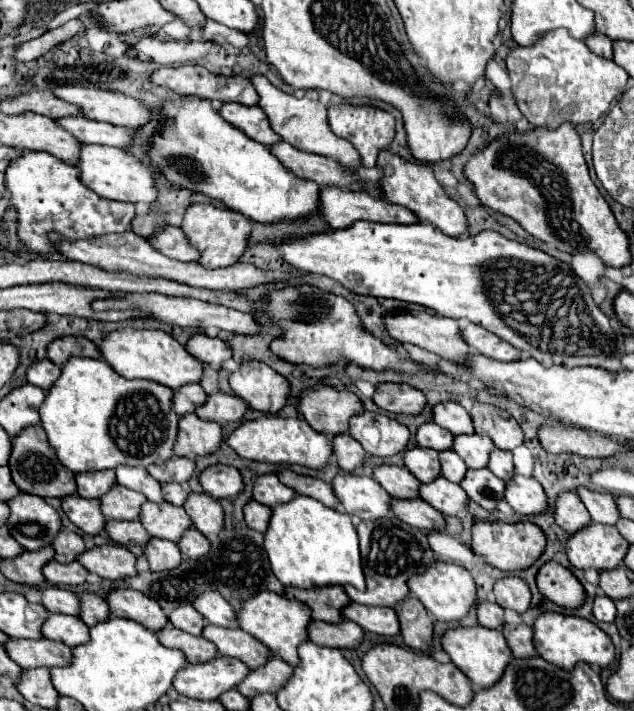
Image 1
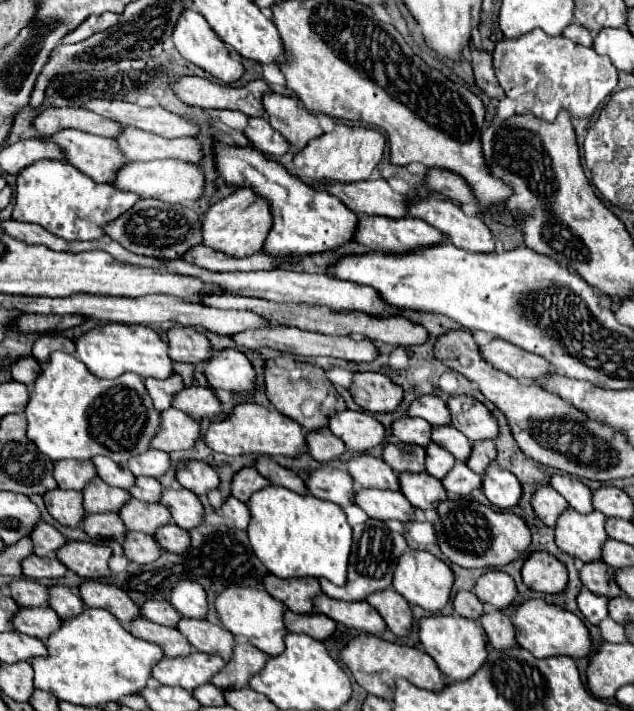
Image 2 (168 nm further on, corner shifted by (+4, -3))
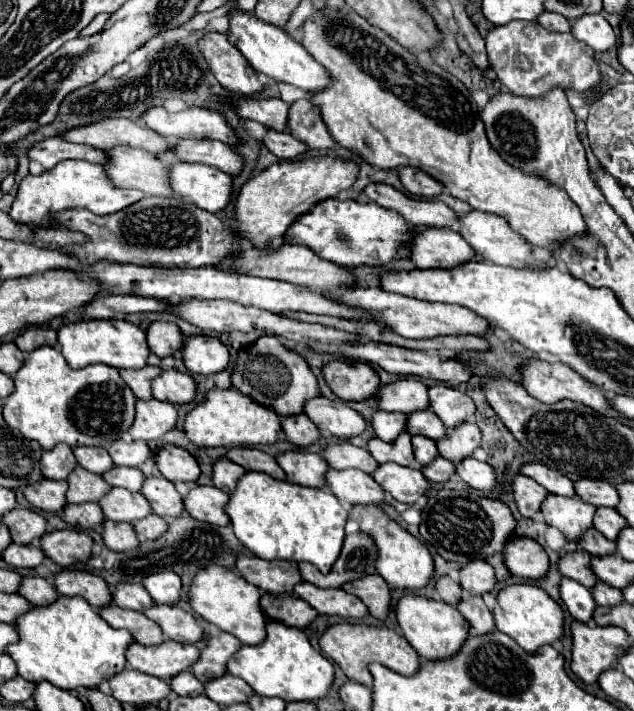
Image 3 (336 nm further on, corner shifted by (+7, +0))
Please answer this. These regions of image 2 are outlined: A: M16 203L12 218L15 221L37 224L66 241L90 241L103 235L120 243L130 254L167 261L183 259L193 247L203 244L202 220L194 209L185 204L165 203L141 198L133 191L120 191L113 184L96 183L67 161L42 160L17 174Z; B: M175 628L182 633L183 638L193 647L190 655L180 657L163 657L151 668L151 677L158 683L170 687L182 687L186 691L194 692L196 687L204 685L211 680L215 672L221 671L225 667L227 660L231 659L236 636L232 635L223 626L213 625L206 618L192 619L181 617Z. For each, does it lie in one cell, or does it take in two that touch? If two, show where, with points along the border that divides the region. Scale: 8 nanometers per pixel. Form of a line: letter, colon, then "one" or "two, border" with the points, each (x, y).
A: two, border (141, 198), (128, 210), (110, 220), (101, 229), (104, 234)
B: two, border (193, 650), (216, 654), (226, 661)

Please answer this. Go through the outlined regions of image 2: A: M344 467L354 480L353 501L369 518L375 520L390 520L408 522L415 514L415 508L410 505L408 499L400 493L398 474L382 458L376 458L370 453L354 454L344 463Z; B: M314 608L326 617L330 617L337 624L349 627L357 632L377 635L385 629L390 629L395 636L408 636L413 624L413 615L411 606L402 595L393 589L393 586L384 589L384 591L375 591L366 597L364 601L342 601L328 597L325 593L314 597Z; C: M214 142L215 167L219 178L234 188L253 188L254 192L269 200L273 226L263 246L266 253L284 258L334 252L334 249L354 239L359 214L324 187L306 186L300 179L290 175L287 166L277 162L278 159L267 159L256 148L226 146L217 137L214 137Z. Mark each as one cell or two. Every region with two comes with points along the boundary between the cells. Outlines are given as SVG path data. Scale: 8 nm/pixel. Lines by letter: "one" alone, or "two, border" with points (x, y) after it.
A: two, border (356, 489), (358, 487), (375, 487), (399, 490)
B: two, border (364, 600), (381, 616), (387, 627)
C: one

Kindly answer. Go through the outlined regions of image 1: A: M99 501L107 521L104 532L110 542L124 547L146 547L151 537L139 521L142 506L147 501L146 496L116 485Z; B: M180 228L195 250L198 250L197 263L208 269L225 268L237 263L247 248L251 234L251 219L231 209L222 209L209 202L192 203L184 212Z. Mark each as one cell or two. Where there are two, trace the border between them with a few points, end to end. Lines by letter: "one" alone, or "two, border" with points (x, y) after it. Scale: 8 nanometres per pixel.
A: two, border (138, 520), (109, 519), (107, 521)
B: one

